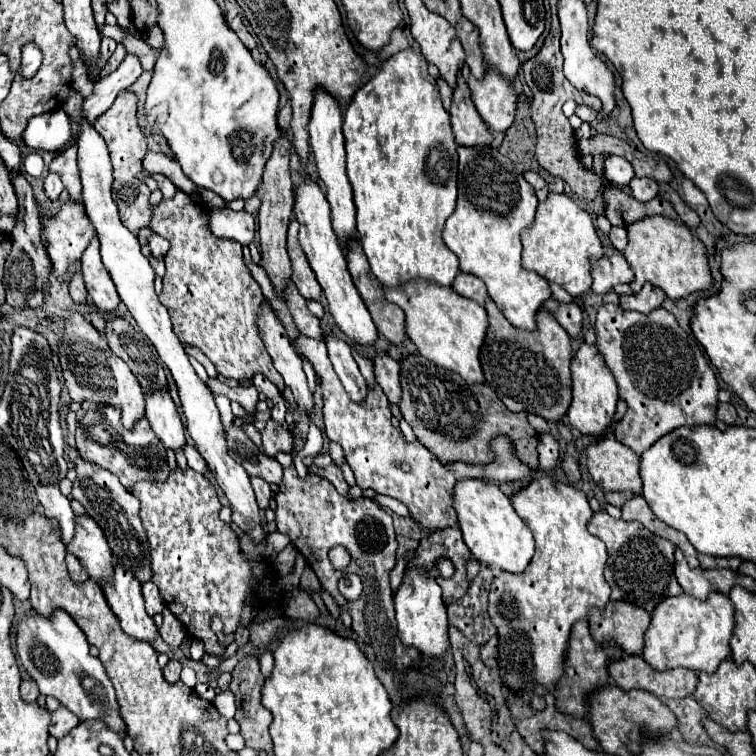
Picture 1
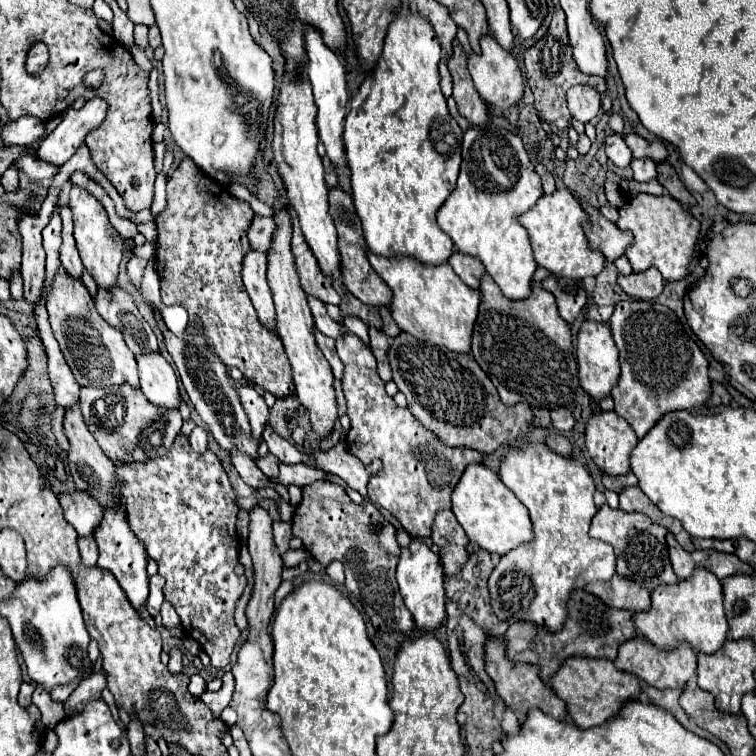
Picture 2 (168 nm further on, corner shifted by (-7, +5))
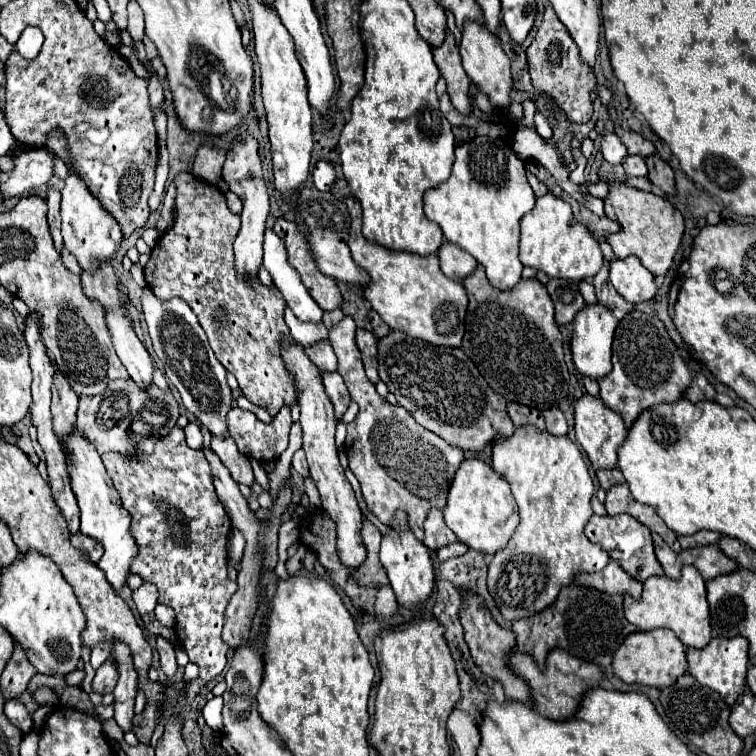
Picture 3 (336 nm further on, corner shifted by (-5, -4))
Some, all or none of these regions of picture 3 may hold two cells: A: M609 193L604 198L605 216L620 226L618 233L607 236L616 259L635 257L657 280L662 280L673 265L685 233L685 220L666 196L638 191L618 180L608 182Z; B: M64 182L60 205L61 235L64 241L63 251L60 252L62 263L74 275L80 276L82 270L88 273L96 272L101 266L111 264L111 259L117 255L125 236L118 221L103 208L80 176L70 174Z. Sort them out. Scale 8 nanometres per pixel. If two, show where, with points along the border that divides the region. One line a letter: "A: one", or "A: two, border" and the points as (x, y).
A: one
B: two, border (64, 248), (74, 256), (81, 270)

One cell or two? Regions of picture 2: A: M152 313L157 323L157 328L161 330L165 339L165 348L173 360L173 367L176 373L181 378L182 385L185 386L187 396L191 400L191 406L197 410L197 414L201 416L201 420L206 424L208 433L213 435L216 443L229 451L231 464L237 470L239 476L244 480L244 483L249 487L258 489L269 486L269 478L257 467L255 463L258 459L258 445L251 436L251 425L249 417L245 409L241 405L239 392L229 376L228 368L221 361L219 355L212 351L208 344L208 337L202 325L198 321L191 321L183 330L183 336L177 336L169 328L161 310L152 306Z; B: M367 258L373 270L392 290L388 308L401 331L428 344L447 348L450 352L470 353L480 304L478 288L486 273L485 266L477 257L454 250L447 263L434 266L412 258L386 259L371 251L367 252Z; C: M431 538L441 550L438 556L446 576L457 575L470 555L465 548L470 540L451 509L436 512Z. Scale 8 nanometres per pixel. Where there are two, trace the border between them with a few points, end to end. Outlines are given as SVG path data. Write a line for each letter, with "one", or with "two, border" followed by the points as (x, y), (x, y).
A: two, border (229, 451), (234, 449), (242, 451), (255, 460)
B: two, border (447, 263), (462, 281), (477, 290)
C: one

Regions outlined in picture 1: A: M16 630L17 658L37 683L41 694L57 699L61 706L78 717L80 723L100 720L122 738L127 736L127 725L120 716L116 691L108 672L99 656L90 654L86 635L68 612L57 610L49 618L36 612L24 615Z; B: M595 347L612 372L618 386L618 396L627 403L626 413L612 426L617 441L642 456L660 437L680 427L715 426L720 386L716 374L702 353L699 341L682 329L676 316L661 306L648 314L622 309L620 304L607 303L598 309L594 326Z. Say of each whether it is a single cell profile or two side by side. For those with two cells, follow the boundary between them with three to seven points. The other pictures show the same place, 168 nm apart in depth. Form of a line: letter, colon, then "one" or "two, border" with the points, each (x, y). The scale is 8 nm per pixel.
A: one
B: one

